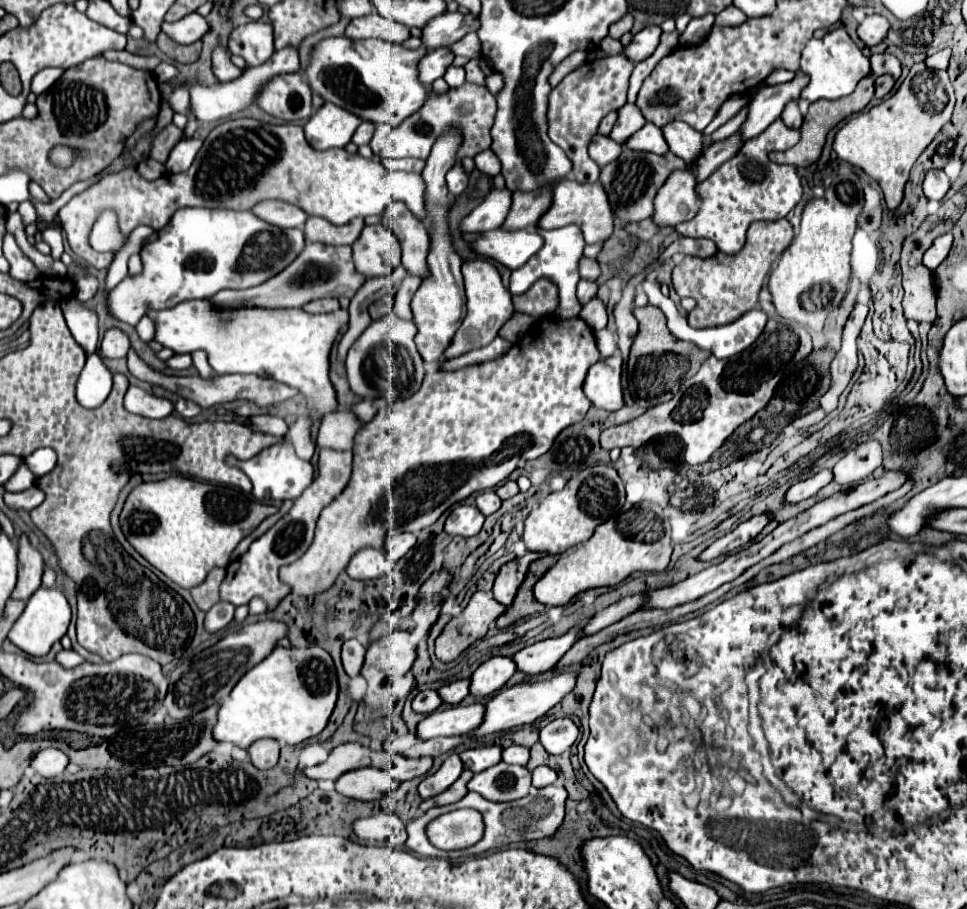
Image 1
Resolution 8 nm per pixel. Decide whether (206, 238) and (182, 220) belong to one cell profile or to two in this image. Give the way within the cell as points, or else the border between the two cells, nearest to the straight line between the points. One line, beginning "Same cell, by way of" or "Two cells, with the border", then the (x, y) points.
Same cell, by way of (194, 232)

